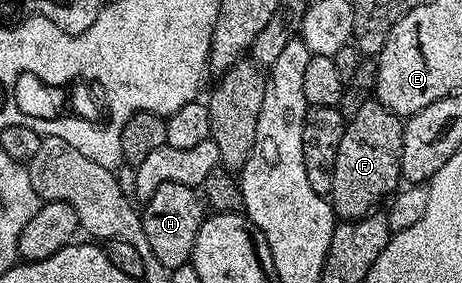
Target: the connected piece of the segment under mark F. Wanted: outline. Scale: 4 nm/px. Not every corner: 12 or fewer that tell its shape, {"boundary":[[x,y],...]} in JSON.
{"boundary":[[369,99],[347,119],[328,199],[371,215],[402,180],[403,117]]}

